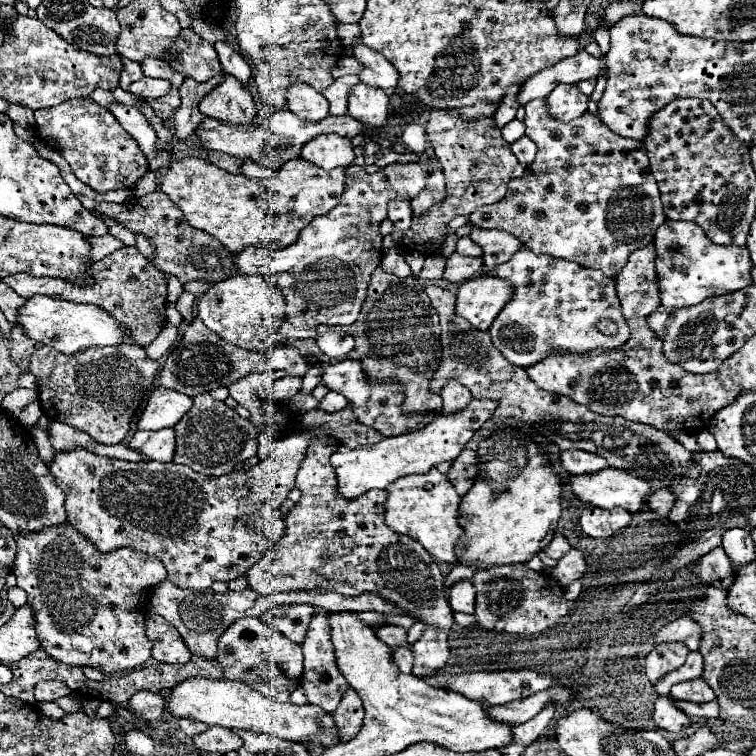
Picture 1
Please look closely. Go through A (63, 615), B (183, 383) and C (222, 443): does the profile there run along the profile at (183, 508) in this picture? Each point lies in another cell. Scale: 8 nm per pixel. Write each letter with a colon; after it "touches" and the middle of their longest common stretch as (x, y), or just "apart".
A: touches (118, 548)
B: apart
C: touches (202, 472)

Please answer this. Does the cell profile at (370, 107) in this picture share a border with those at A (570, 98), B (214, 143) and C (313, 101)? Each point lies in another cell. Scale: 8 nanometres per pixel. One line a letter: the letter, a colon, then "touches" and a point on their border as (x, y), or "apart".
A: apart
B: touches (358, 121)
C: apart

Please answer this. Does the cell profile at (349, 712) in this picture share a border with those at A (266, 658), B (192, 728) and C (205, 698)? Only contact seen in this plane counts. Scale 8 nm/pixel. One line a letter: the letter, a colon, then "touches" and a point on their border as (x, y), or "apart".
A: apart
B: apart
C: touches (337, 727)

